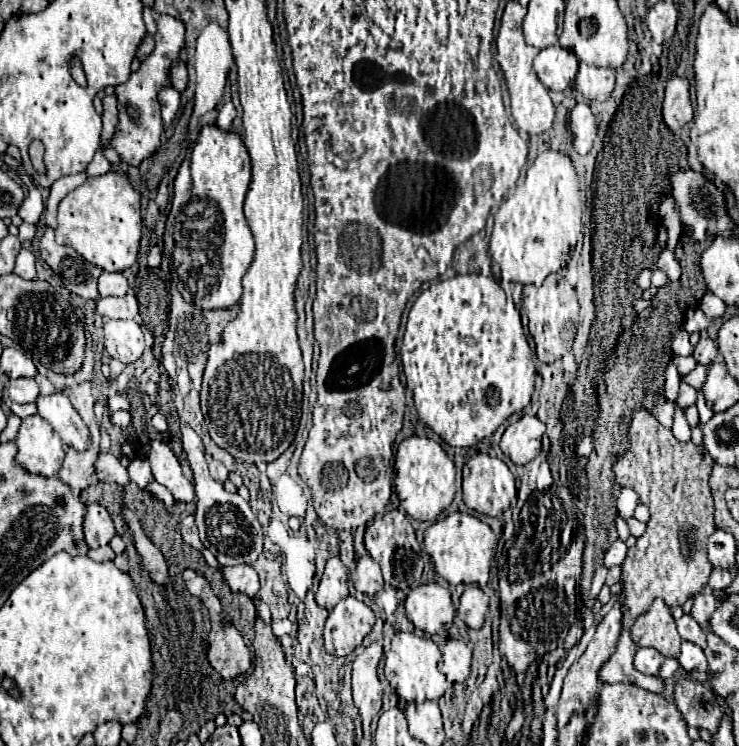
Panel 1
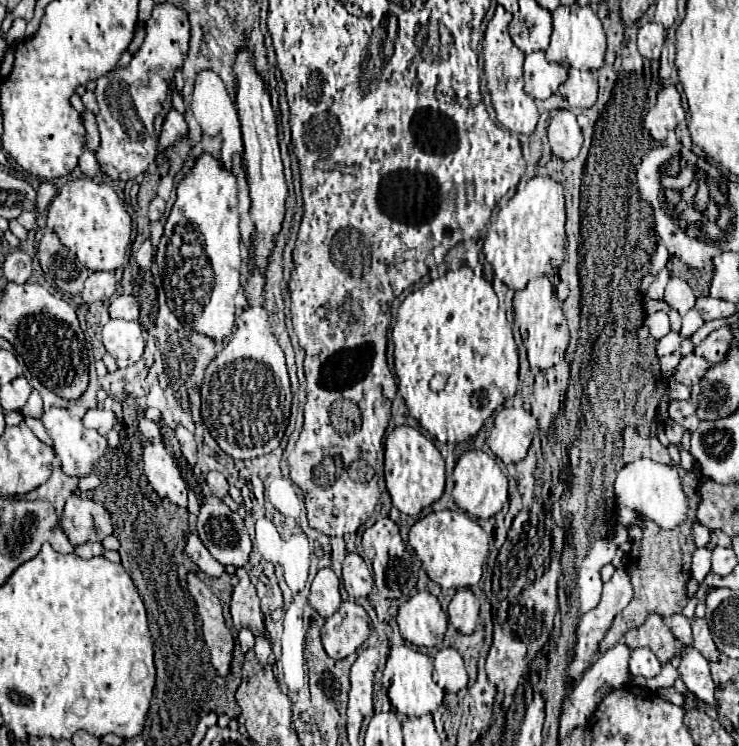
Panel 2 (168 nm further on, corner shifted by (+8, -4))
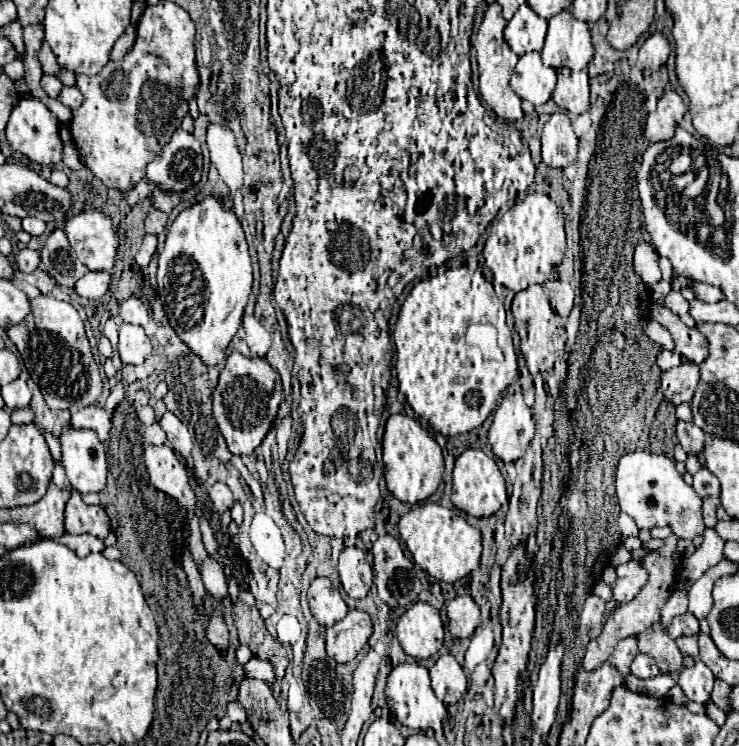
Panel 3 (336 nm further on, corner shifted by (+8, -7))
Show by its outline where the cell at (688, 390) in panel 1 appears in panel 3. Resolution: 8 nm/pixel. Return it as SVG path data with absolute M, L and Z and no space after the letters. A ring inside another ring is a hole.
M679 422L677 424L677 438L683 450L691 456L697 456L705 444L705 432L697 428L693 422Z

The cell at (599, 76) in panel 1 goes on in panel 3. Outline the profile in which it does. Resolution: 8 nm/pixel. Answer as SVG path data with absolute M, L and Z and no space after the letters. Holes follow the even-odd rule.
M569 68L557 70L557 88L553 90L553 102L571 112L583 114L589 110L589 82L587 72L571 72Z

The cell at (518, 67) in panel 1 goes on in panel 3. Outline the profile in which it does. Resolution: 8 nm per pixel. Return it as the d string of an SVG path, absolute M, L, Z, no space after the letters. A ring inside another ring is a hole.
M497 2L491 4L485 10L485 18L479 26L475 50L477 50L477 64L479 64L479 94L481 94L481 98L493 108L493 112L499 118L513 122L513 120L519 120L523 116L521 98L509 86L509 80L511 80L511 74L513 74L513 68L515 68L519 56L511 52L511 48L507 46L507 42L503 38L505 24L507 24L507 20L501 16L501 6Z

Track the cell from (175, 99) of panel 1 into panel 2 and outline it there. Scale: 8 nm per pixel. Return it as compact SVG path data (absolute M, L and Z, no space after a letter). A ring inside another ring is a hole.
M171 109L163 121L163 127L161 127L159 149L167 149L169 145L173 145L175 139L179 139L185 131L187 131L187 125L185 125L183 115L177 109Z

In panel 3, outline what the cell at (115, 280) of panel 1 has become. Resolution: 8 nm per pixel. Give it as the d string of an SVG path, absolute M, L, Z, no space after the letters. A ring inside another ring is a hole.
M85 272L77 284L75 284L75 292L81 296L81 298L91 298L91 300L97 300L101 298L107 288L109 288L109 282L111 282L111 276L107 272Z

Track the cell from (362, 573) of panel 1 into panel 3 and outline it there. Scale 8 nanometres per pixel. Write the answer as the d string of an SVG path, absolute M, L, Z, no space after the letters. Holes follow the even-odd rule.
M343 548L337 560L337 572L339 580L343 584L343 590L351 598L365 598L371 588L371 564L365 558L365 552L361 548Z

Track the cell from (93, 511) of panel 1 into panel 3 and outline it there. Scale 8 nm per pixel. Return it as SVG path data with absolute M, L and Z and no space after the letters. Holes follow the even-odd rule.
M71 490L71 498L65 508L65 530L69 534L91 534L97 538L105 538L111 530L109 516L101 506L87 506L81 500L77 490Z

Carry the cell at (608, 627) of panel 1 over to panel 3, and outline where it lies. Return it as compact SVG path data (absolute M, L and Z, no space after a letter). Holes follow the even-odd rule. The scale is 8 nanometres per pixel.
M627 562L627 564L621 564L617 566L617 582L613 586L613 598L607 602L607 614L611 614L611 610L617 608L617 604L621 602L629 602L645 584L647 580L647 572L643 568L641 562Z

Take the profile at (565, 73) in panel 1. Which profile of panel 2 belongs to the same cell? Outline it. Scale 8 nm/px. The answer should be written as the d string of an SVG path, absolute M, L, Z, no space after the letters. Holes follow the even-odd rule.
M543 51L529 53L525 57L525 93L535 99L547 99L557 93L559 85L567 81L567 69L563 65L545 59Z

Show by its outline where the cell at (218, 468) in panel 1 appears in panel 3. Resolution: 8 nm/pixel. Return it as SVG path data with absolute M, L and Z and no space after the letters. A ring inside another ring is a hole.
M217 482L217 484L211 488L209 498L213 500L213 508L215 508L217 512L229 510L229 508L233 506L233 502L235 502L235 500L233 500L233 494L231 494L231 490L229 490L229 486L223 484L223 482Z

